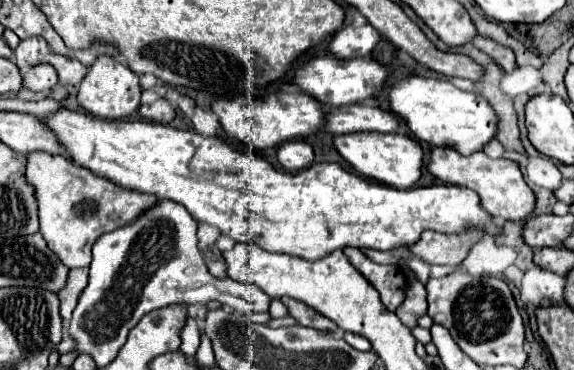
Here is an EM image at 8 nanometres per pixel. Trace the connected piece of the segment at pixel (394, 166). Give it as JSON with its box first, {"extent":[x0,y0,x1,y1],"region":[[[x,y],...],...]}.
{"extent":[333,132,423,188],"region":[[[353,132],[353,134],[341,134],[333,138],[333,144],[337,152],[363,176],[375,178],[387,186],[393,188],[411,188],[419,176],[421,176],[421,164],[423,164],[423,150],[417,140],[391,132]]]}

